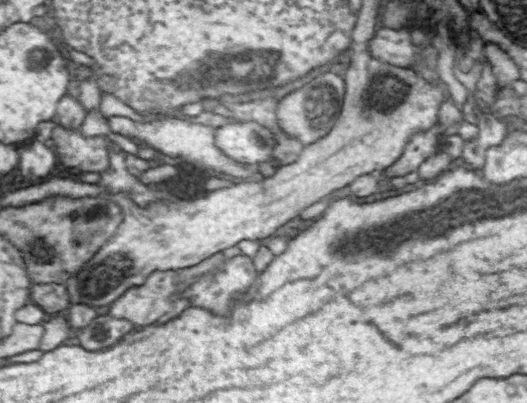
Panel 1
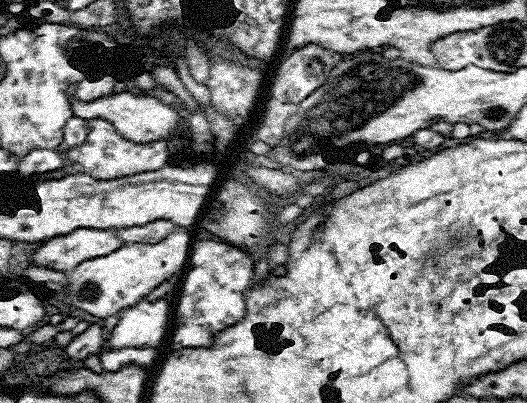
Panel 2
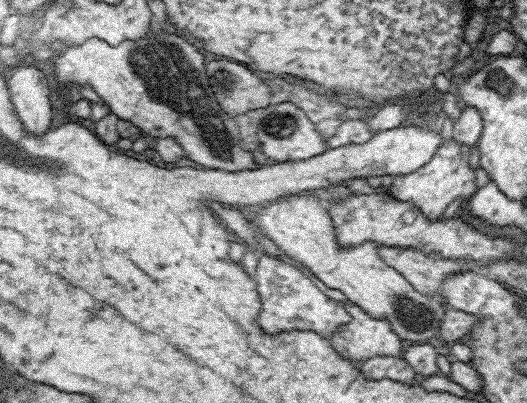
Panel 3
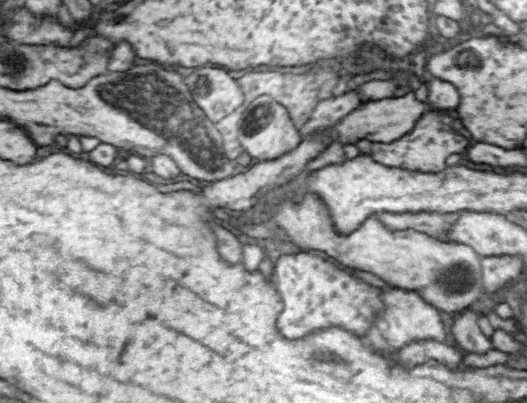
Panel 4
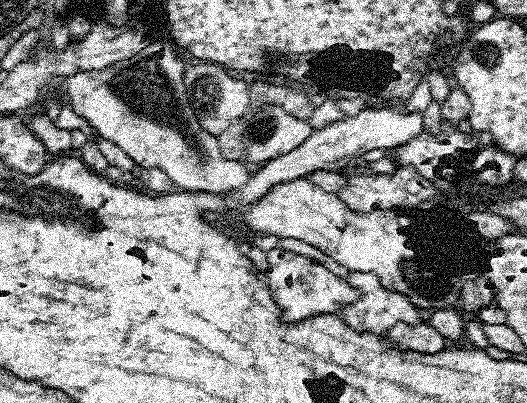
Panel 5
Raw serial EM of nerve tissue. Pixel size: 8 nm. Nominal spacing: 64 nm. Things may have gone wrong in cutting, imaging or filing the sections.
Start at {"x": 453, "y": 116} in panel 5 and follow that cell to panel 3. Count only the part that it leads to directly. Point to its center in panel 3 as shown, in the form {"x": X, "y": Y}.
{"x": 468, "y": 129}

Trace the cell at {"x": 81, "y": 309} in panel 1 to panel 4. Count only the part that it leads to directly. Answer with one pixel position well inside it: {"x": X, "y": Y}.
{"x": 466, "y": 332}

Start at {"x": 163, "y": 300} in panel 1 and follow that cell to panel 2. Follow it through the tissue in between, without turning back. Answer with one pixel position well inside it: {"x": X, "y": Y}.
{"x": 148, "y": 324}

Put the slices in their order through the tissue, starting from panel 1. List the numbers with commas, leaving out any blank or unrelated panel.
1, 5, 3, 4, 2

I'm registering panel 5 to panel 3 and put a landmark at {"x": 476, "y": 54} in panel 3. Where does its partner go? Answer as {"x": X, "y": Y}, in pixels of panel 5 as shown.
{"x": 453, "y": 25}

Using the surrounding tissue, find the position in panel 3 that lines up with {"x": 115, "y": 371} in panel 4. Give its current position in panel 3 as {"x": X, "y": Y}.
{"x": 83, "y": 332}

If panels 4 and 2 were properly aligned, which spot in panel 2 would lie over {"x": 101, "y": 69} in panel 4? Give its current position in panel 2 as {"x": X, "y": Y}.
{"x": 417, "y": 52}

